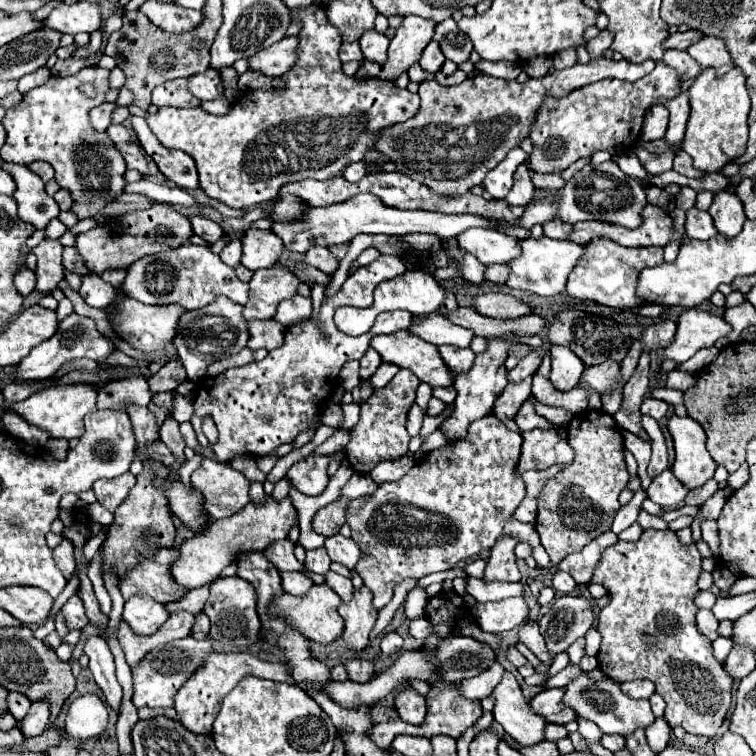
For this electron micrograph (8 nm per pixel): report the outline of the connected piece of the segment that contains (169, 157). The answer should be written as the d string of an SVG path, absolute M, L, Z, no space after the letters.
M132 116L132 126L138 134L138 140L142 144L142 148L146 150L146 154L156 162L156 166L160 168L160 172L172 180L178 188L190 190L190 188L198 188L198 174L196 174L196 164L194 160L182 152L182 150L170 150L166 146L162 146L158 142L158 138L154 138L152 130L148 128L144 118Z

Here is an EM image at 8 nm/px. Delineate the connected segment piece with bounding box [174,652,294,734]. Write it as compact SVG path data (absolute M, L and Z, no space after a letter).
M212 652L208 654L208 660L204 662L204 666L194 672L186 684L178 690L178 694L174 696L174 710L178 714L180 724L190 730L192 734L210 734L212 732L212 722L218 716L220 704L224 700L224 696L244 678L244 676L258 676L258 678L266 678L266 680L274 680L274 682L286 682L286 684L294 684L290 670L282 664L282 662L262 662L258 658L254 658L252 654L218 654Z

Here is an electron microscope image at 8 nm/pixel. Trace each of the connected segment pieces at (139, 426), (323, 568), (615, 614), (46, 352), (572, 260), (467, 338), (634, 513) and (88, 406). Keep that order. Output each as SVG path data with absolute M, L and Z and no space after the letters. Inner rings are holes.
M126 406L126 414L132 420L132 430L134 430L134 438L136 438L136 450L146 448L148 444L160 440L158 422L156 422L154 414L148 408Z
M316 548L316 550L310 550L306 552L306 562L304 566L310 570L310 572L316 572L316 574L326 574L330 570L330 558L326 554L324 548Z
M648 528L648 530L644 530L644 534L640 536L638 542L618 542L618 544L610 546L610 548L602 554L600 564L598 564L598 568L594 570L592 582L600 582L600 584L608 590L608 596L610 596L610 604L608 604L606 608L602 608L602 610L600 610L600 616L598 616L598 630L600 630L600 634L602 634L602 646L600 646L600 652L598 652L600 670L602 670L608 678L612 678L614 682L618 682L618 684L628 682L628 680L638 680L638 678L648 678L648 680L652 680L652 682L656 684L656 692L666 700L666 714L664 714L664 716L666 716L670 728L682 726L682 728L684 728L686 732L690 732L690 734L702 734L702 736L712 738L712 736L716 736L716 732L718 732L718 728L722 726L722 722L724 722L724 718L726 718L726 712L728 712L728 708L730 708L732 678L726 674L724 662L718 662L718 660L714 658L712 642L710 642L704 634L700 634L698 628L696 628L696 612L698 612L698 608L696 608L696 604L694 604L694 596L698 594L696 580L698 580L698 576L700 576L700 572L702 572L700 562L702 562L702 556L700 556L696 544L686 544L686 546L684 546L672 530L652 530L652 528Z
M70 314L70 316L66 316L58 324L58 330L56 330L56 334L52 338L48 338L46 342L34 346L34 350L30 352L30 356L26 356L18 364L18 374L14 378L10 378L10 382L48 380L50 376L54 376L68 362L74 362L78 358L90 358L90 360L102 362L102 360L106 360L112 354L112 350L114 350L112 340L106 338L106 336L102 336L96 330L96 324L94 324L92 318L84 318L84 316L78 316L78 314Z
M524 238L518 240L518 246L522 254L514 258L514 262L508 262L506 266L510 268L510 274L506 278L506 286L514 290L526 290L538 296L556 296L564 292L566 278L570 270L576 266L580 256L584 254L582 244L574 244L568 240L552 240L552 238Z
M428 314L420 324L412 324L410 332L418 334L422 340L426 340L434 346L452 344L452 346L458 346L458 348L468 348L472 338L476 336L472 330L456 326L442 316L438 318L438 314Z
M640 488L640 490L634 494L634 498L630 500L630 504L626 504L626 506L622 506L622 508L618 510L618 514L614 516L612 528L610 528L614 534L620 534L624 528L628 528L630 524L636 522L636 518L638 518L638 510L640 510L644 498L646 498L646 492Z
M70 384L70 386L50 386L44 388L38 394L32 394L30 398L16 402L10 406L10 410L18 412L22 418L26 418L30 424L46 430L52 438L80 438L84 434L84 422L82 418L88 412L96 410L96 390L90 384Z

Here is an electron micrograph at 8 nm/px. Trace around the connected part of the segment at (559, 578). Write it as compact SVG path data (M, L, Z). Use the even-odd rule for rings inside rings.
M556 572L554 578L552 578L552 588L568 594L568 592L572 592L576 588L576 582L568 572Z

